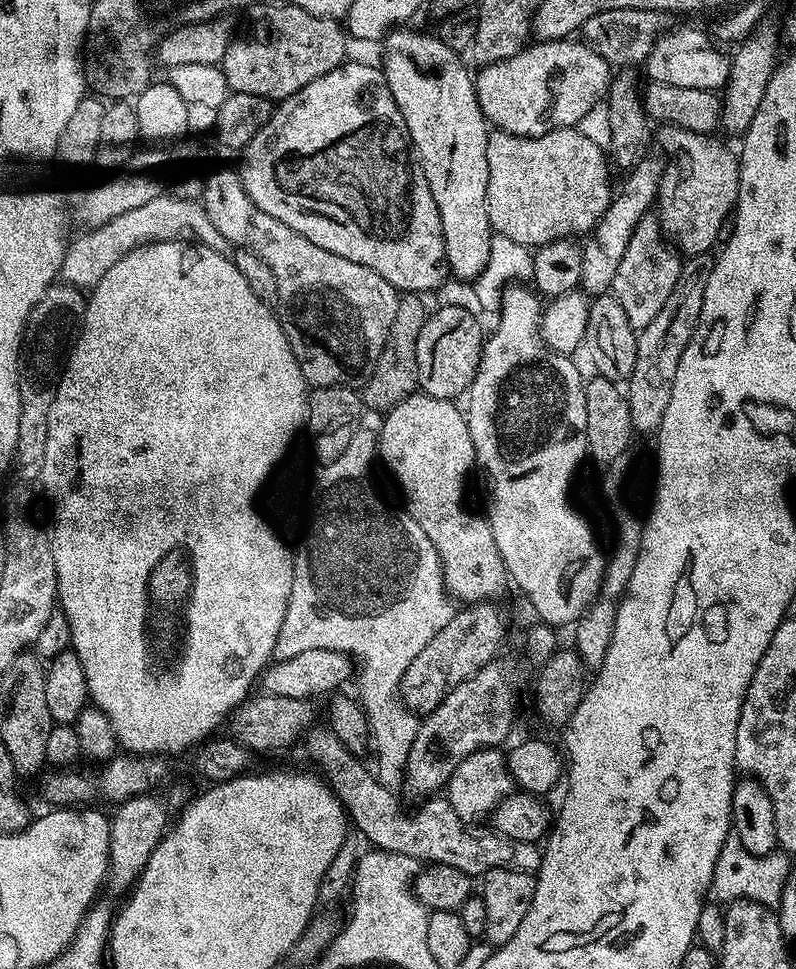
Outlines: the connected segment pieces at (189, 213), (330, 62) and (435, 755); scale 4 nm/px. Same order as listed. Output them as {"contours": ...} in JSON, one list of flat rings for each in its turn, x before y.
{"contours":[[[165,194,154,198,154,202,146,202,146,206,138,206,127,214,118,214,118,218,102,226,88,228,85,236,80,236,77,240,75,237,69,243,68,253,64,255,64,262,60,267,59,279,74,288,91,290,98,282,102,282,102,278,106,278,106,270,110,270,110,266,114,266,118,258,130,254,130,250,143,244,181,239,176,228,183,234,190,228,197,228,206,234,211,233,212,223,204,213,203,203,195,200,179,200,173,194]],[[288,2,281,8,272,8,261,20,252,24,252,29,245,36,237,35,229,44,222,69,226,82,232,92,242,94,258,94,262,98,273,102,285,100,288,96,298,94,302,86,310,86,314,78,322,74,330,74,339,64,345,63,350,45,350,37,345,25,339,20,331,20,325,16,315,16,306,10,302,10,295,2]],[[500,658,489,661,472,677,458,683,445,696,438,707,425,715,420,722,417,737,414,738,409,760,405,764,404,785,416,796,428,798,437,790,443,789,454,774,454,770,470,754,480,748,495,748,503,745,503,740,512,732,512,723,516,720,516,676,508,664,503,664]]]}

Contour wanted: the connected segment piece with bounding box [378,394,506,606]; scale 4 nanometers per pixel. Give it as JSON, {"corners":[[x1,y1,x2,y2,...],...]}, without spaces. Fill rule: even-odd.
{"corners":[[413,394,388,409,383,417,384,425,378,428,378,456,392,471,400,492,404,495,403,511,413,524,417,524,430,538,434,550,440,559,440,572,444,576,444,587,453,601,474,605,492,602,504,592,506,573,504,563,494,546,494,536,487,519,483,515,475,516,464,509,464,483,468,480,468,471,476,464,474,442,470,438,468,417,456,409,451,400,439,400,433,396]]}

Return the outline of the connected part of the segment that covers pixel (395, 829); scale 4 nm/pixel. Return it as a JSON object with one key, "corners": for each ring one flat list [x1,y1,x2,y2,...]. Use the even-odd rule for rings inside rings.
{"corners":[[311,725,303,735,303,744,309,758,320,766,319,771,323,779,339,798,353,827,358,828,359,832,370,842,369,845,380,848,384,852,405,854,405,856,412,857,417,862,452,866,471,876,482,876,490,869,516,869,519,872,531,873,539,871,543,853,536,844,520,842,517,839,502,835,490,826,459,818,458,812,450,806,445,797,434,796,427,799,423,803,425,805,412,814,404,815,400,813,400,802,395,791,385,787,383,781,380,781,371,769,369,771,359,761,360,758,355,753,342,745,341,739,334,734,332,728,329,728,328,725]]}

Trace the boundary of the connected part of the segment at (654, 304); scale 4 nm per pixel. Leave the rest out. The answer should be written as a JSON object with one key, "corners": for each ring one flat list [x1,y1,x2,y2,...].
{"corners":[[652,214,644,216,630,237,626,254,618,265,618,274,614,274,610,289,622,310,626,310,626,318,630,318,632,328,644,329,661,313,667,298,674,291,675,283,678,282,681,263,681,253,666,239,659,219]]}

